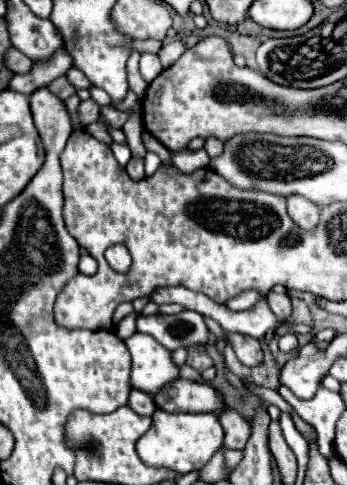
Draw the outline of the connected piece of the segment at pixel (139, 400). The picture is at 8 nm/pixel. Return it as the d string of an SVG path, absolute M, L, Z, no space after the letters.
M132 389L130 391L128 407L132 411L136 411L138 415L152 415L156 411L156 405L152 401L152 395L150 393L144 393L144 391L138 391L138 389Z

